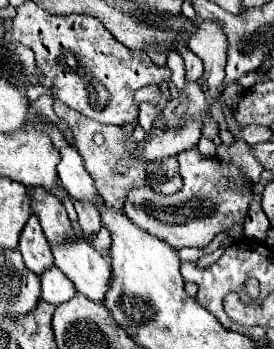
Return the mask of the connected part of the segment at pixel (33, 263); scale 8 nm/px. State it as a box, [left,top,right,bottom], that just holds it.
[19,217,53,275]

